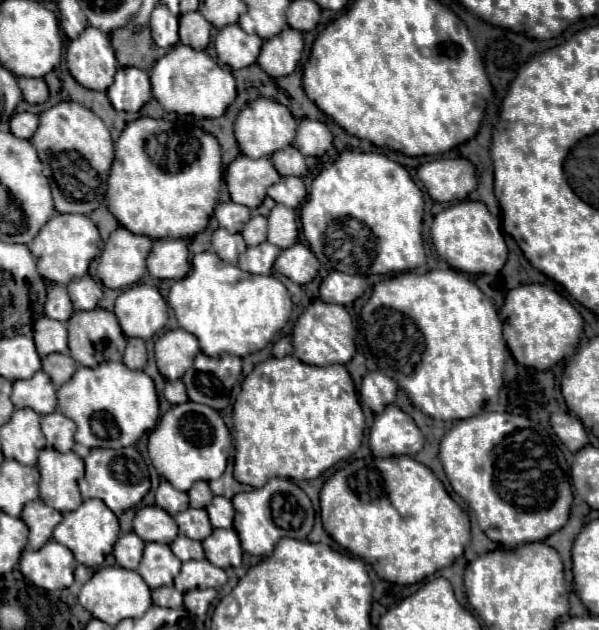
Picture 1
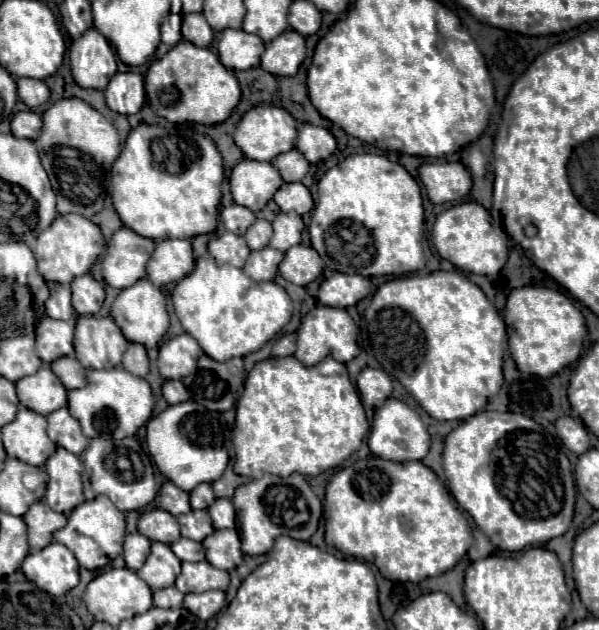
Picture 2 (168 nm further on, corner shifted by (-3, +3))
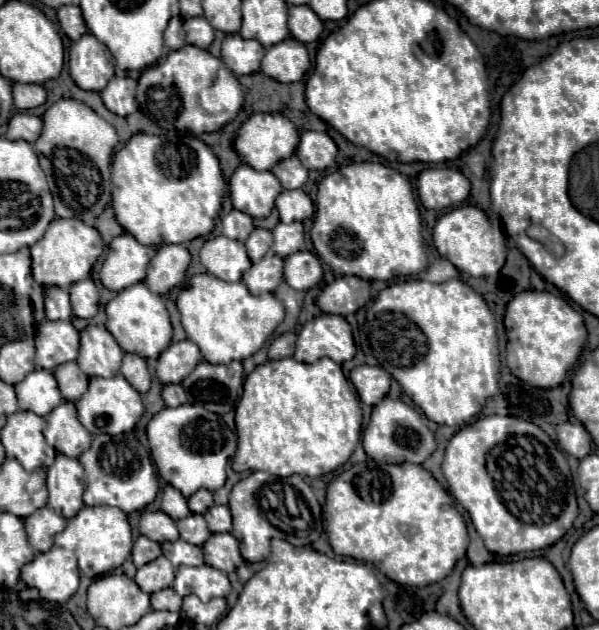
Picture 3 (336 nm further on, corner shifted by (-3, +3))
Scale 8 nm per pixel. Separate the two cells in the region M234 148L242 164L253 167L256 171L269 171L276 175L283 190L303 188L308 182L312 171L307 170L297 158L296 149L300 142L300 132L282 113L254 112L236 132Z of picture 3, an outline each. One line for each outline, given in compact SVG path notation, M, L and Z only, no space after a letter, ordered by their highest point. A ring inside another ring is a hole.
M254 112L236 132L234 148L242 164L253 167L256 171L269 171L274 164L290 155L296 154L300 142L300 132L282 113Z
M296 154L274 164L273 169L270 170L273 175L276 175L278 182L281 182L283 190L303 188L312 175L312 171L307 170Z

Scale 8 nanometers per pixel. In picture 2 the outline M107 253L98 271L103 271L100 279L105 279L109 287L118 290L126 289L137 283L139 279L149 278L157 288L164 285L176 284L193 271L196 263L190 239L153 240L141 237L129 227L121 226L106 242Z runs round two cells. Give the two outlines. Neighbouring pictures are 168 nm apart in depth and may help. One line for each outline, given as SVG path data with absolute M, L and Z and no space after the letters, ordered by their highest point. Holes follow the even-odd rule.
M121 226L111 236L111 240L106 242L107 253L103 257L103 263L98 267L98 271L103 271L100 279L105 279L109 287L118 290L126 289L137 283L139 279L146 278L146 266L156 247L156 240L141 237L129 227Z
M190 239L156 240L146 266L146 278L157 288L176 284L193 271L196 263Z

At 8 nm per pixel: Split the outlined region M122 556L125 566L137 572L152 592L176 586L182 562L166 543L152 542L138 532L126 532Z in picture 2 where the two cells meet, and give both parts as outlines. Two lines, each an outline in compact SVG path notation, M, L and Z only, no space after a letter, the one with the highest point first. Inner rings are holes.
M126 532L122 556L125 566L127 566L129 570L136 572L143 567L147 556L150 555L151 543L152 541L147 539L145 535L141 535L141 533Z
M153 541L150 547L150 555L137 575L149 585L152 592L176 586L177 576L182 570L182 562L173 554L173 550L166 543Z

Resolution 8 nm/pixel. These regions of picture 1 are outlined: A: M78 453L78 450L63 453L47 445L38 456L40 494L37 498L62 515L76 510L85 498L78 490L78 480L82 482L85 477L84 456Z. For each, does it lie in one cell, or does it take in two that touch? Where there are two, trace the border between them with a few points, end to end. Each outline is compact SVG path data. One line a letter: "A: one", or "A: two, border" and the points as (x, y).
A: one

